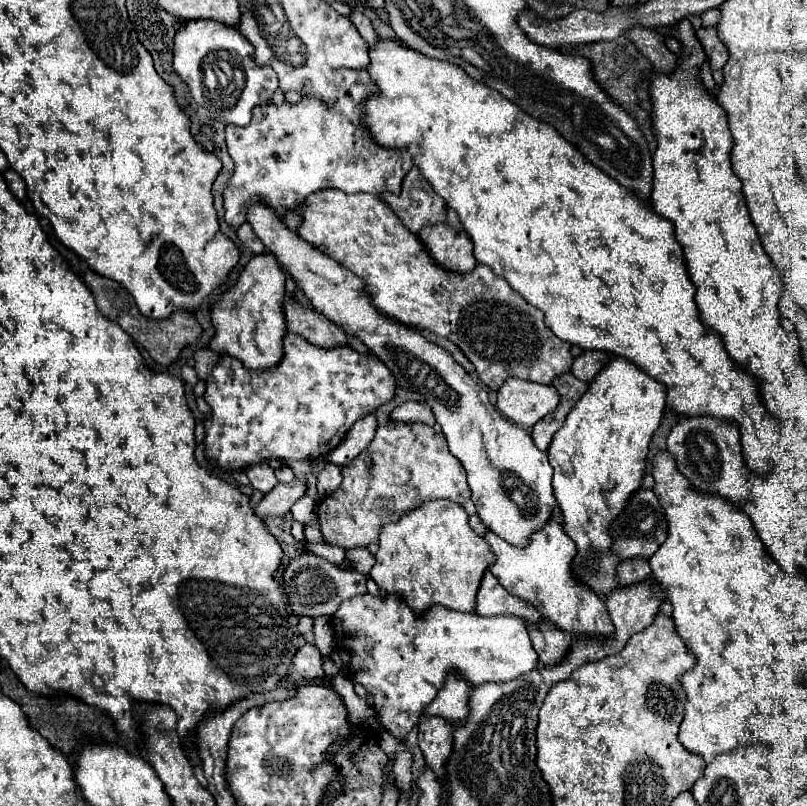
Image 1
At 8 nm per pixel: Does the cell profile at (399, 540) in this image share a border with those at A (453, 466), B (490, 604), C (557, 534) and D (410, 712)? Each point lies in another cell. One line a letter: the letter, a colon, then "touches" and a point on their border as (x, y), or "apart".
A: touches (415, 508)
B: touches (478, 589)
C: touches (490, 552)
D: touches (429, 606)

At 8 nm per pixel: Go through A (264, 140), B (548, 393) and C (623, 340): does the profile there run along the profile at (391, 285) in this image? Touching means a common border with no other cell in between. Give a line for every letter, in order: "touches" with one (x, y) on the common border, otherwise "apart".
A: touches (337, 189)
B: touches (523, 379)
C: touches (526, 302)

